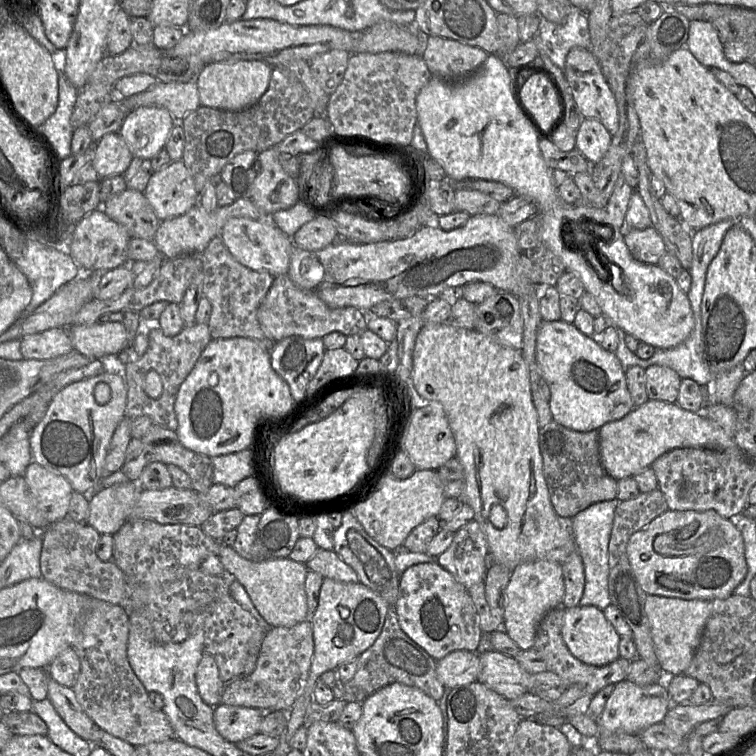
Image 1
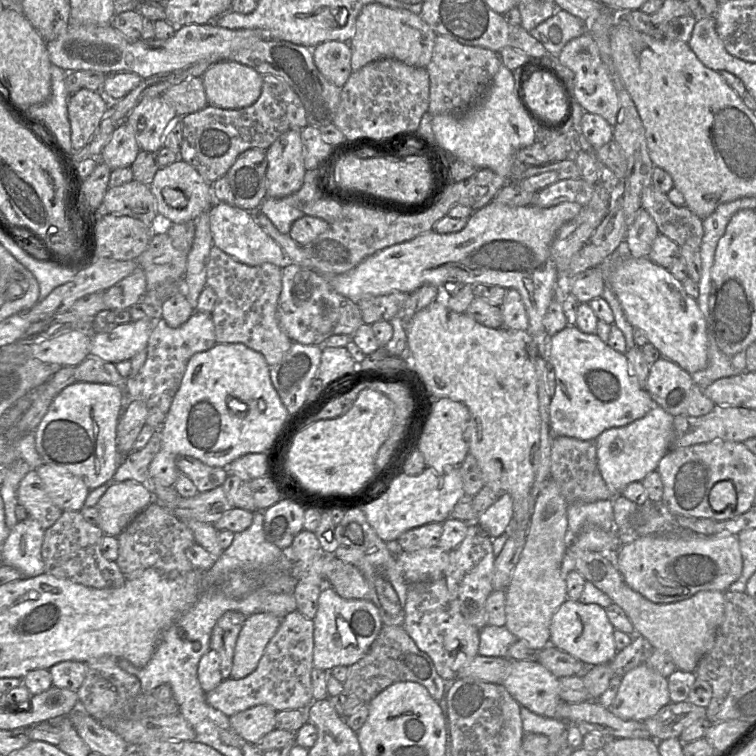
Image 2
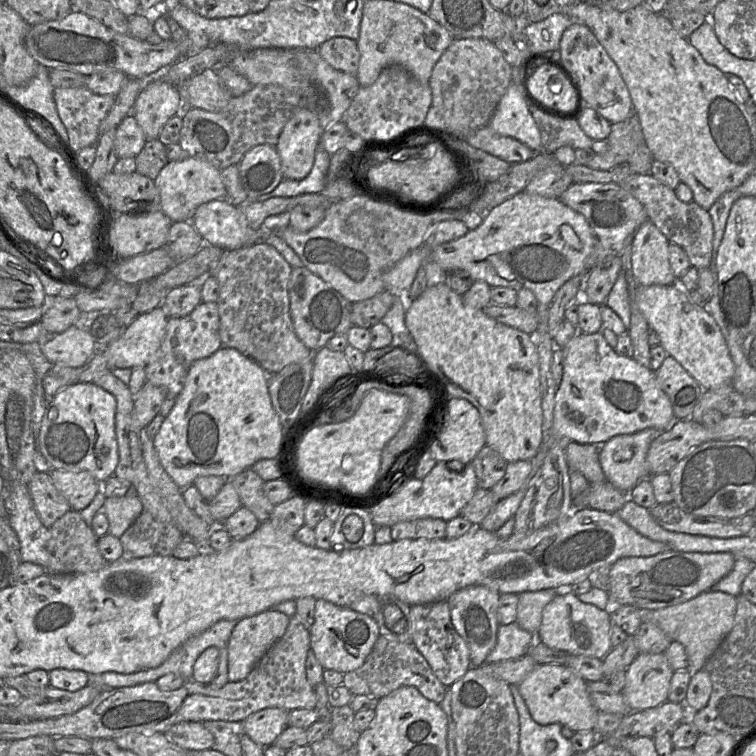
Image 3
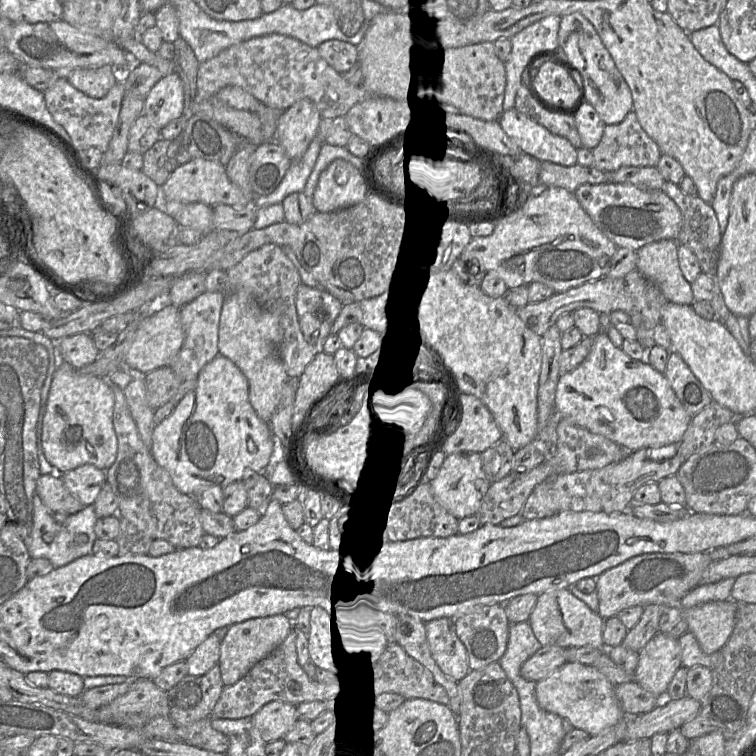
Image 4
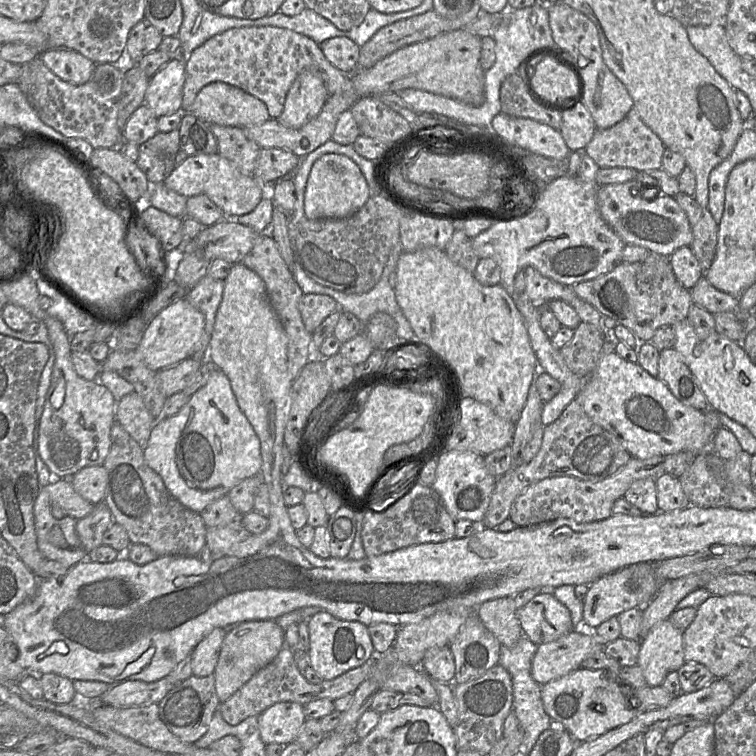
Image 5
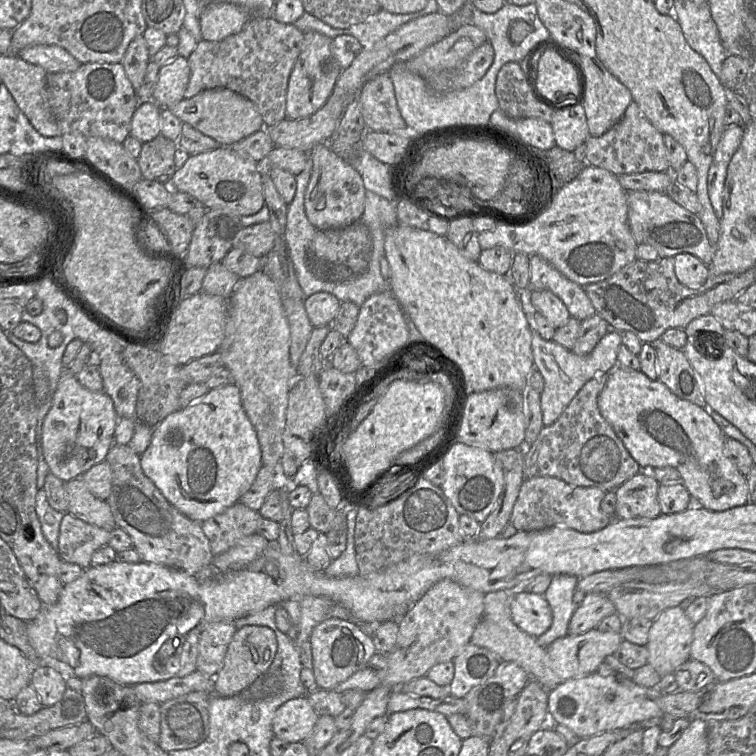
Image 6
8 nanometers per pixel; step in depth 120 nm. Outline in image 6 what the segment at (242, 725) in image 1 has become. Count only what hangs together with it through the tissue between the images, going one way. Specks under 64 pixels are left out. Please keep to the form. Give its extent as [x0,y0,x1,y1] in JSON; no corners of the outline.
[272,697,319,744]

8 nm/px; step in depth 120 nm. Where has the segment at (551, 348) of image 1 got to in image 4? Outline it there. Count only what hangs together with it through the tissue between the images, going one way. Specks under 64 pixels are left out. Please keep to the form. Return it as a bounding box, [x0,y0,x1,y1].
[555,331,692,452]

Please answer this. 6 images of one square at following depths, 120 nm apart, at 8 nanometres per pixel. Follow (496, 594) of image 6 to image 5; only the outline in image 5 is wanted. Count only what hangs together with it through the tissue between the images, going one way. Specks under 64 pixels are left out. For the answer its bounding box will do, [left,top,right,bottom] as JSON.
[477,597,524,647]

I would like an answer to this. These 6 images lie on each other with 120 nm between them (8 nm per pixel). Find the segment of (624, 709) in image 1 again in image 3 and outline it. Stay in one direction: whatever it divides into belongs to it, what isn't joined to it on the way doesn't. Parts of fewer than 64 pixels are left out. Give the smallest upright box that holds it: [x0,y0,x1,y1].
[621,653,674,711]

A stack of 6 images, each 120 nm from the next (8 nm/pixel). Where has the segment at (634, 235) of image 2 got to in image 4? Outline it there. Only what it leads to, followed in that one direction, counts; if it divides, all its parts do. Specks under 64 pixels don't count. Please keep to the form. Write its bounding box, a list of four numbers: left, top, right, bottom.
[636,240,694,305]

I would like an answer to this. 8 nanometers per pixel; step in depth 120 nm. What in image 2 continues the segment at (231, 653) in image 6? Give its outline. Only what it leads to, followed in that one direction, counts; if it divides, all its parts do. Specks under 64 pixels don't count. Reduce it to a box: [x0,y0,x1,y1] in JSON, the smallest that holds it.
[230,612,280,678]

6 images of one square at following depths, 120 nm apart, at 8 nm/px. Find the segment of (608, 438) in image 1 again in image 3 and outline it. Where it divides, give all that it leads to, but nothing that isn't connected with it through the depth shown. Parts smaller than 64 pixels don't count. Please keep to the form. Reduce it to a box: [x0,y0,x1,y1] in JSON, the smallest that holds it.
[599,428,660,491]

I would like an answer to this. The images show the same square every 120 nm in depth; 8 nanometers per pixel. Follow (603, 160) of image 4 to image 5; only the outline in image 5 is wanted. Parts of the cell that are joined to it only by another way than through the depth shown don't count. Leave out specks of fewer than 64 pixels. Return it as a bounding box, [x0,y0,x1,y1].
[585,108,665,171]

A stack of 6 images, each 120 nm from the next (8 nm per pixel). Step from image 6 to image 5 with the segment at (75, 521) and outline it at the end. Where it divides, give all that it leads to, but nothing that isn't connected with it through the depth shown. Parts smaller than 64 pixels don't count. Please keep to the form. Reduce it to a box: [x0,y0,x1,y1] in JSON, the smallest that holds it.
[75,502,113,553]

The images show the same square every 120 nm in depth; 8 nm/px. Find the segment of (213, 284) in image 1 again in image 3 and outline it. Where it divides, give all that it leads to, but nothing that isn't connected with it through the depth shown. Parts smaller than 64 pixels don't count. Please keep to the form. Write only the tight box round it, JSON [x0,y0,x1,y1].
[209,241,313,374]

